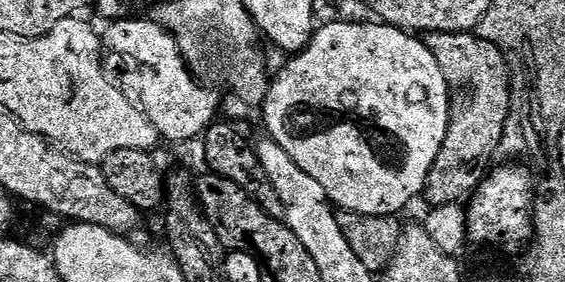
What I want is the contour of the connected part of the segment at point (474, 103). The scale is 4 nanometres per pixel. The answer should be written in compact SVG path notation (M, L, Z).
M437 31L427 36L428 48L434 53L440 68L444 70L444 76L449 88L456 91L472 91L460 103L451 108L448 121L446 141L442 141L442 149L438 149L438 157L434 157L434 165L428 174L428 180L422 192L423 202L428 202L429 208L450 205L451 203L463 204L479 187L490 168L493 166L492 158L497 158L500 150L500 142L506 129L508 114L513 111L512 102L512 75L508 72L509 56L493 40L481 37L479 34L467 31Z

